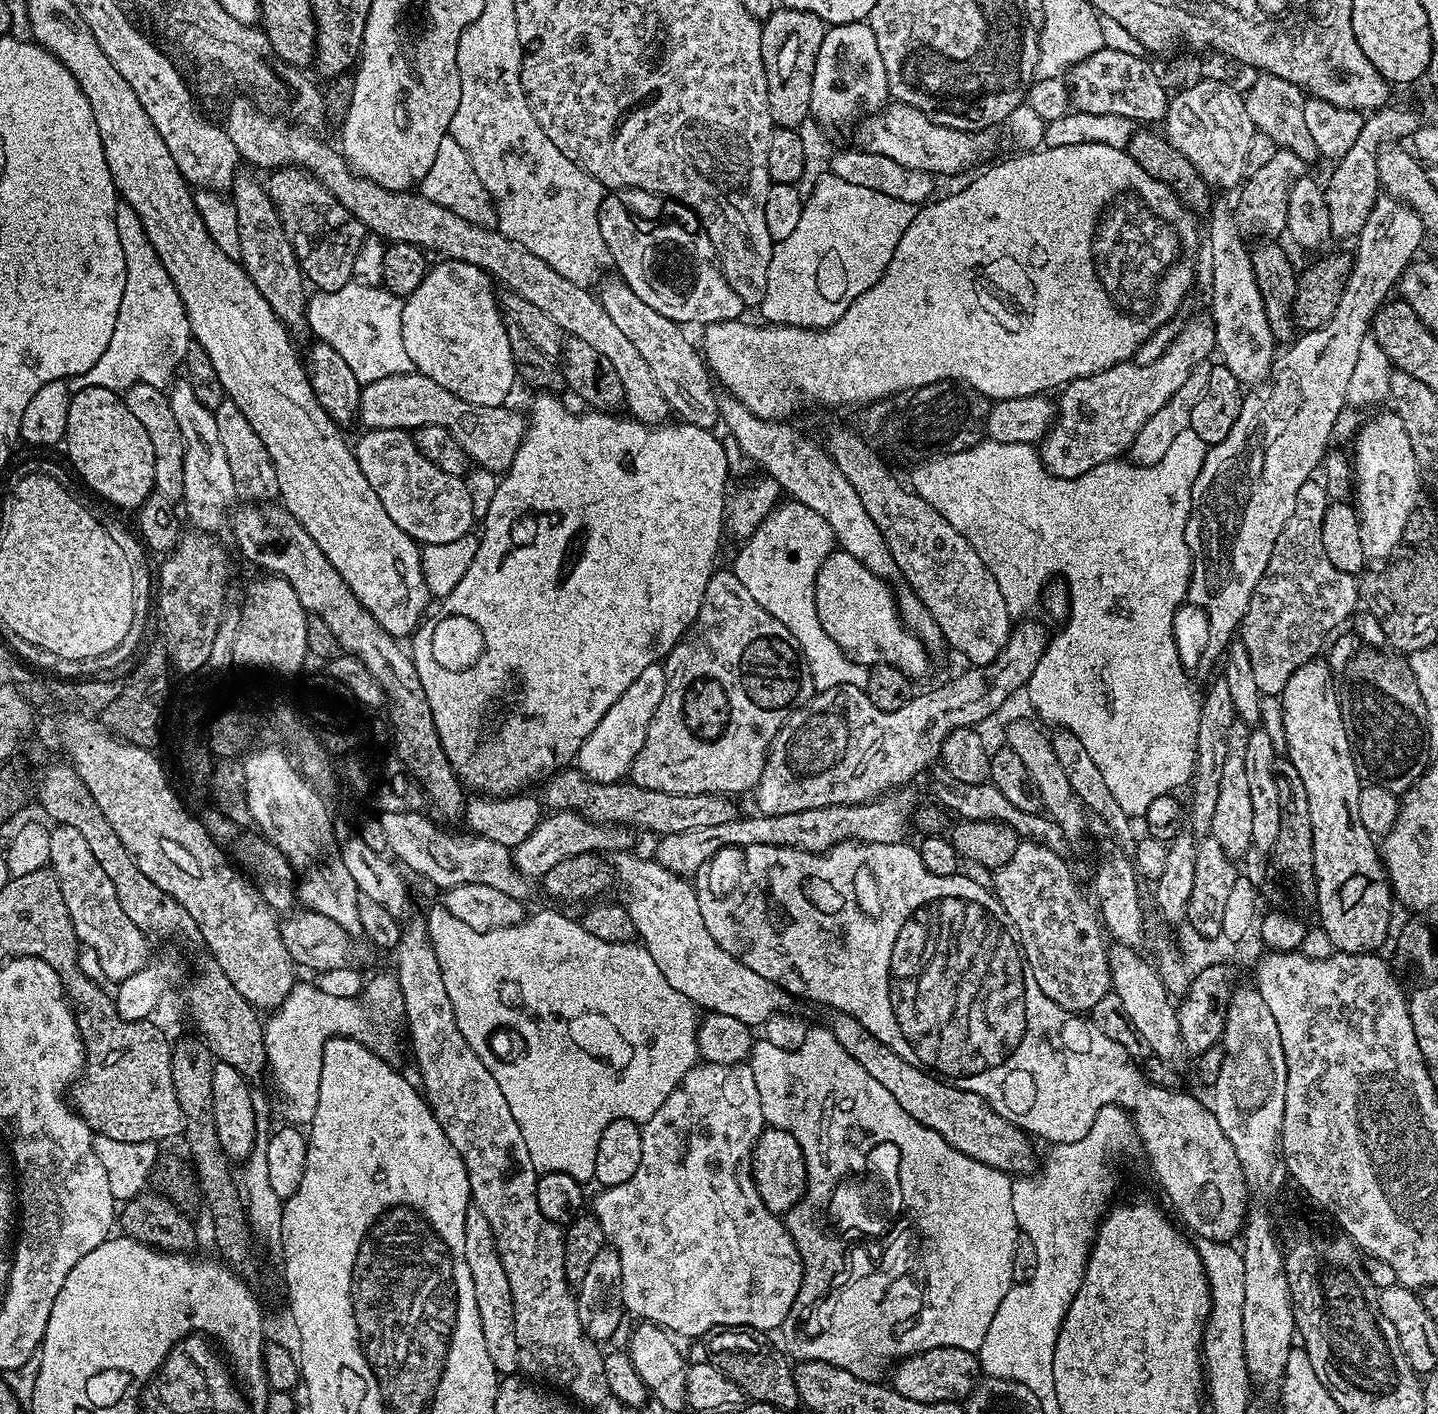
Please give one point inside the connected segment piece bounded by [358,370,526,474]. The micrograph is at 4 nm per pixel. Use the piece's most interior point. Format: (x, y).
(491, 436)

